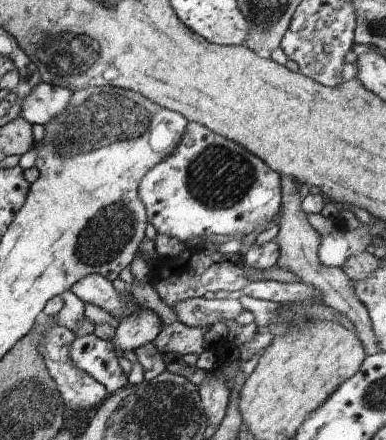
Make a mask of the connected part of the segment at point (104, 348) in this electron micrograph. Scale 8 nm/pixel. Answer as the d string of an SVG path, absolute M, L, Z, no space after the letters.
M90 334L77 337L72 342L68 356L76 367L91 375L109 394L113 394L128 383L115 351L111 341Z

